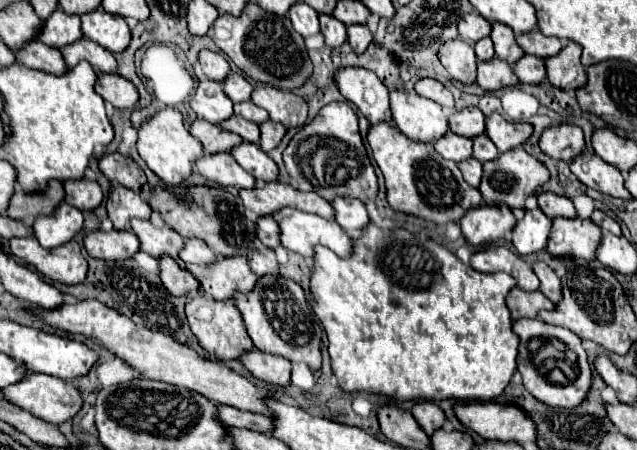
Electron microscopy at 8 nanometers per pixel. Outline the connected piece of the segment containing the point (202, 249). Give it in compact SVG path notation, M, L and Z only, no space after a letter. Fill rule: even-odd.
M190 238L184 242L184 248L180 250L180 260L184 260L186 264L210 264L216 260L216 256L212 254L212 250L198 238Z

